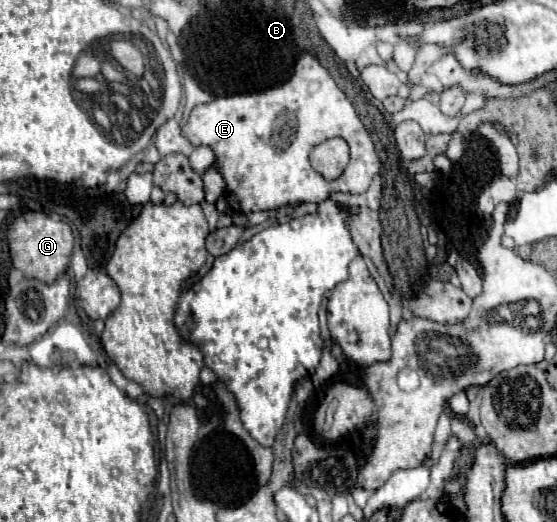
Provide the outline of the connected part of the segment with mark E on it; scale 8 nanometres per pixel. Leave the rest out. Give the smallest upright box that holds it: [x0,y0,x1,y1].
[183,54,381,214]

